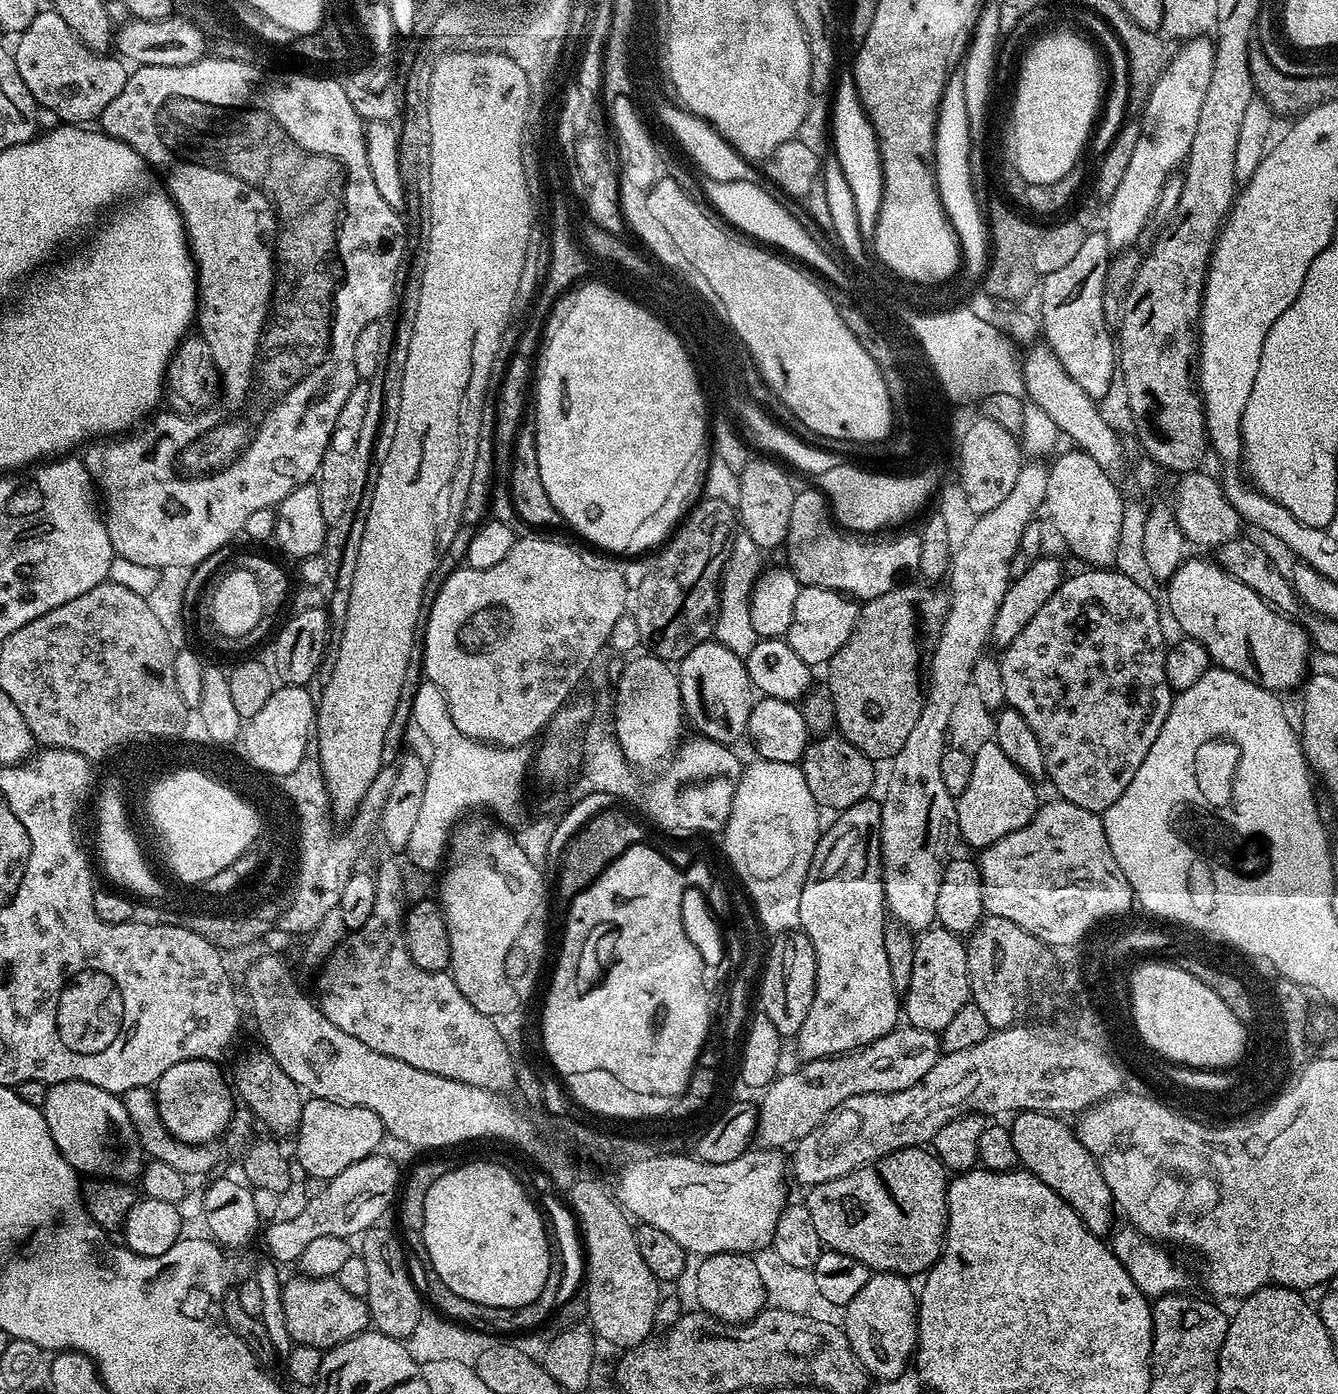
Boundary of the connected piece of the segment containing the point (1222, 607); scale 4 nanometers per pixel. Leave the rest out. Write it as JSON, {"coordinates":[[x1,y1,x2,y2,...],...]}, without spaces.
{"coordinates":[[1185,559,1178,570,1166,581,1168,588,1168,608,1181,628,1183,635,1190,640,1202,642,1210,654,1212,664,1225,668,1250,682,1262,685,1277,694,1285,694,1291,688,1299,689,1310,672,1310,637,1299,619,1283,616,1269,606,1250,586,1234,578,1219,564,1208,560]]}

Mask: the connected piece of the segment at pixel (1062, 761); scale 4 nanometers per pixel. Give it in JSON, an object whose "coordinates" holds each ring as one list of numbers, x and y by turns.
{"coordinates":[[1089,567,1088,572,1080,572,1077,576,1061,579,1058,590,1054,590,1054,594,1050,594,1050,598,1042,606,1042,610,1038,610,1038,614,1034,614,1034,618,1030,618,1030,622,1026,622,1026,626,1022,626,1022,634,1018,634,1018,638,1014,638,1014,642,1010,642,1008,647,1003,649,1002,655,999,657,1000,669,1002,670,1002,686,1004,687,1005,705,1014,710,1018,710,1018,714,1022,714,1022,718,1026,718,1030,730,1034,730,1034,738,1038,738,1038,746,1042,746,1042,758,1044,759,1044,771,1047,779,1052,779,1052,784,1057,788,1059,795,1063,799,1074,802,1074,806,1082,806,1082,810,1090,810,1097,814,1103,814,1108,811,1110,806,1114,806,1114,802,1118,802,1118,798,1122,798,1122,790,1126,790,1126,786,1130,786,1130,778,1134,778,1134,774,1138,774,1138,766,1142,766,1142,758,1146,758,1146,754,1150,754,1150,746,1154,746,1154,738,1158,738,1158,730,1162,730,1162,722,1166,722,1166,714,1170,714,1170,706,1174,699,1174,689,1170,686,1170,682,1166,682,1166,654,1168,648,1164,644,1164,628,1160,625,1160,608,1156,605,1156,600,1135,580,1132,576,1127,576,1124,572,1116,572,1112,568,1094,568]]}

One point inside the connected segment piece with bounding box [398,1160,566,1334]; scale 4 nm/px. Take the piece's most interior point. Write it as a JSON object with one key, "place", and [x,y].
{"place":[519,1320]}

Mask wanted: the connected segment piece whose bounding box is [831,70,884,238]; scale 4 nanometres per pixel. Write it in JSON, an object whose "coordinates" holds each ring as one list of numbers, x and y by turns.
{"coordinates":[[844,70,841,76,839,73,831,96,833,144,831,147,834,149,838,162,841,163,843,173,846,174,847,185,850,186,851,193,854,194,860,235,864,238,872,238,876,234,878,210,882,210,882,190,884,189,880,147,876,141,874,126,862,106,851,71]]}

